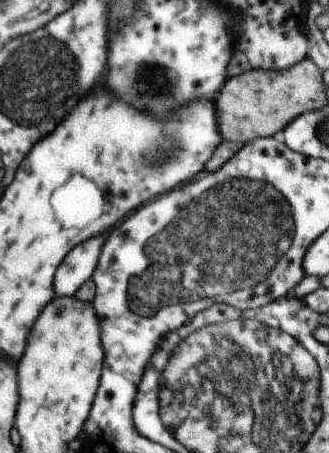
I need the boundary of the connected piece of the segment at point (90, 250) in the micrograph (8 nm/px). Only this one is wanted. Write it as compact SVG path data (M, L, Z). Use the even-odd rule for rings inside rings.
M103 237L89 239L77 245L55 273L55 295L73 297L76 291L93 275L103 247Z

